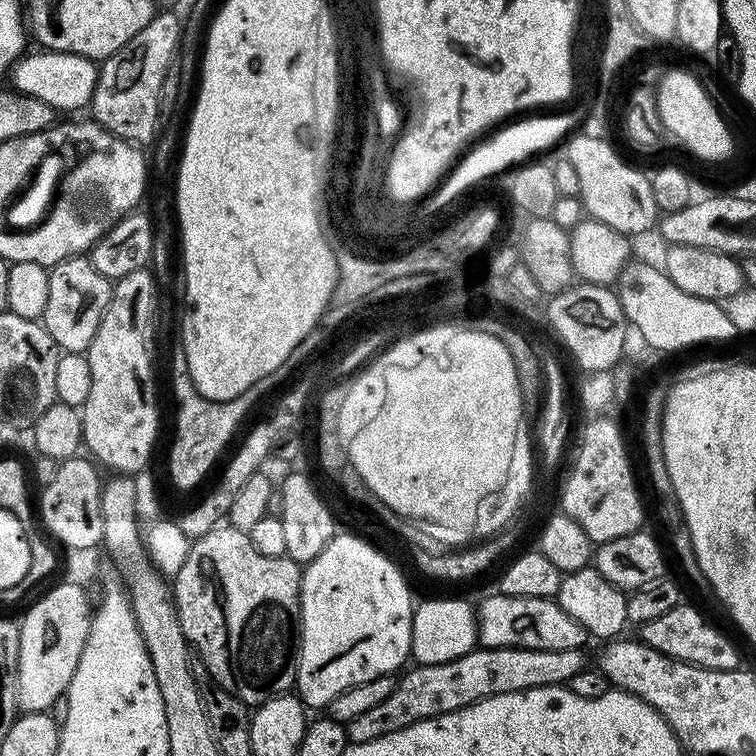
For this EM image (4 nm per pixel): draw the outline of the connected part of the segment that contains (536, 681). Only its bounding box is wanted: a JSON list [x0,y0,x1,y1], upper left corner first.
[346,646,585,744]

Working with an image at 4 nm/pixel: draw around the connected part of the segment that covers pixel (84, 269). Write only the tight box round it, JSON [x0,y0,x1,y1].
[42,255,113,353]

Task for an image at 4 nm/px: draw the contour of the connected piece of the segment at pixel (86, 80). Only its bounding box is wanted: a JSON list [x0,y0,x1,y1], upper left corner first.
[10,50,98,113]

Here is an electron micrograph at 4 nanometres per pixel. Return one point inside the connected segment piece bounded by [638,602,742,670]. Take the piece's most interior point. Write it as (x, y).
(684, 633)

